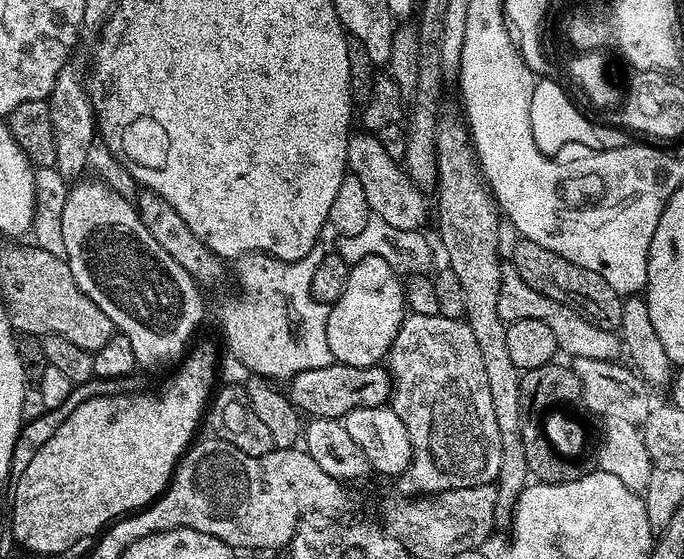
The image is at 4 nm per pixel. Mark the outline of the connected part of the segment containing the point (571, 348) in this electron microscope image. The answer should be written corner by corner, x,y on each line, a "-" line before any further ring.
511,266
500,269
500,289
498,290
498,314
507,325
522,322
522,318
538,318
538,322
546,322
554,333
557,349
568,358
598,358
599,360
616,360
622,352
621,337
616,332
607,332
590,322
586,322
570,306
550,298
546,294
538,294
534,286
528,286
522,274

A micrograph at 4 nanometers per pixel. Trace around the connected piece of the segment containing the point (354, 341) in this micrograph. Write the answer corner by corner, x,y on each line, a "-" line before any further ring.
368,256
351,265
342,298
328,309
326,342
330,342
333,361
359,368
379,365
387,357
405,315
404,284
389,262

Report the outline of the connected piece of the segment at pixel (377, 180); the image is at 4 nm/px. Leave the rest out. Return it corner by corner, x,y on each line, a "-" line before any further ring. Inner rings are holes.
356,130
349,135
346,146
348,172
362,182
366,202
372,214
378,215
383,221
399,228
399,230
419,232
424,228
424,219
429,219
430,206
424,202
425,193
419,192
414,182
404,171
401,161
390,158
386,150
382,150
379,135
367,130
-
360,131
360,132
359,132

